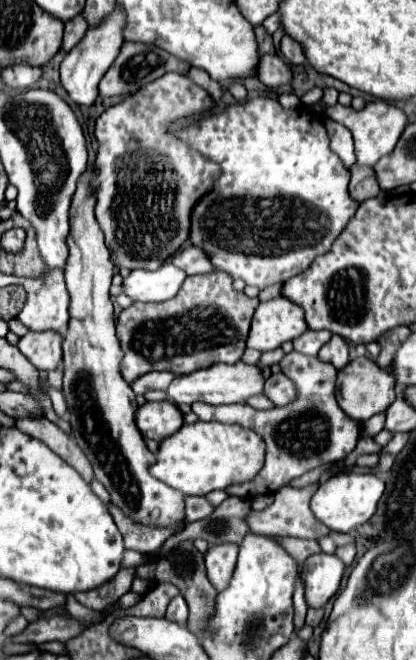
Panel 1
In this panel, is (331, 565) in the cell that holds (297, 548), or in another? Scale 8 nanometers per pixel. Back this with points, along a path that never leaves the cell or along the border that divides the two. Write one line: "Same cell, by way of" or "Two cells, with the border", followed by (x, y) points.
Two cells, with the border (300, 567), (304, 564), (304, 561), (308, 559), (308, 557), (323, 552)

